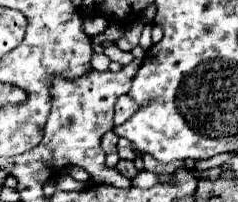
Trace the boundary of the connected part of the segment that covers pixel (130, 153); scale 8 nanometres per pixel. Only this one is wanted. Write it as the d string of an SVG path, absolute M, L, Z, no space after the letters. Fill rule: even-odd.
M132 146L118 149L122 149L122 153L118 153L121 159L134 161L136 167L139 168L139 171L144 169L144 164L142 163L142 154L138 153Z

